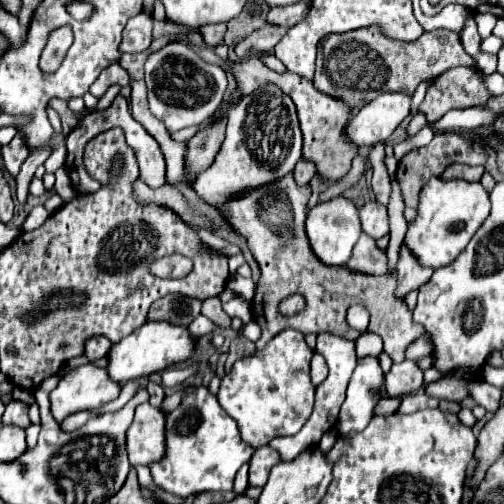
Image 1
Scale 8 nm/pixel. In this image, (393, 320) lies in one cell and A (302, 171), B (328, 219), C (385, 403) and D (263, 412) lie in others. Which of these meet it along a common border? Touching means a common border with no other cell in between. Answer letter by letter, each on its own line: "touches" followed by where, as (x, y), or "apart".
A: touches (297, 182)
B: touches (311, 246)
C: apart
D: touches (279, 333)

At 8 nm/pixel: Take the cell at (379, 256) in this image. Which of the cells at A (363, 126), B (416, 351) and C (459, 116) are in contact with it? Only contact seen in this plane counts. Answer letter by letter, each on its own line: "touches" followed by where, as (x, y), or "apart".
A: apart
B: apart
C: apart

